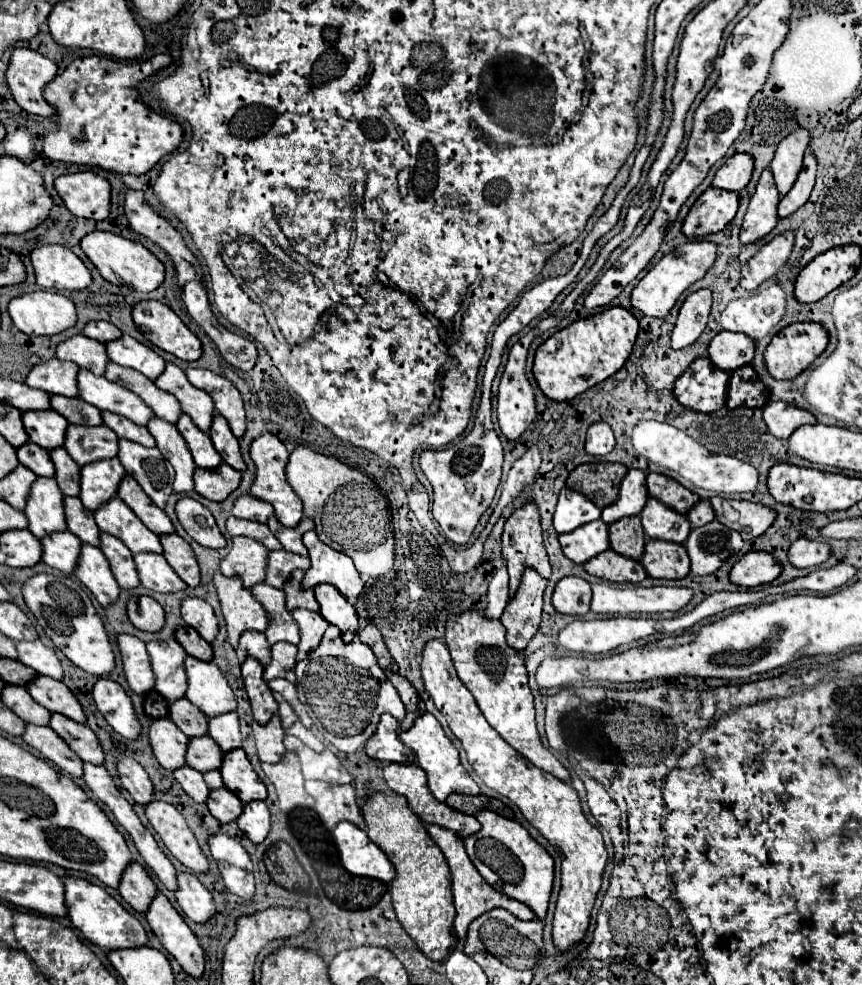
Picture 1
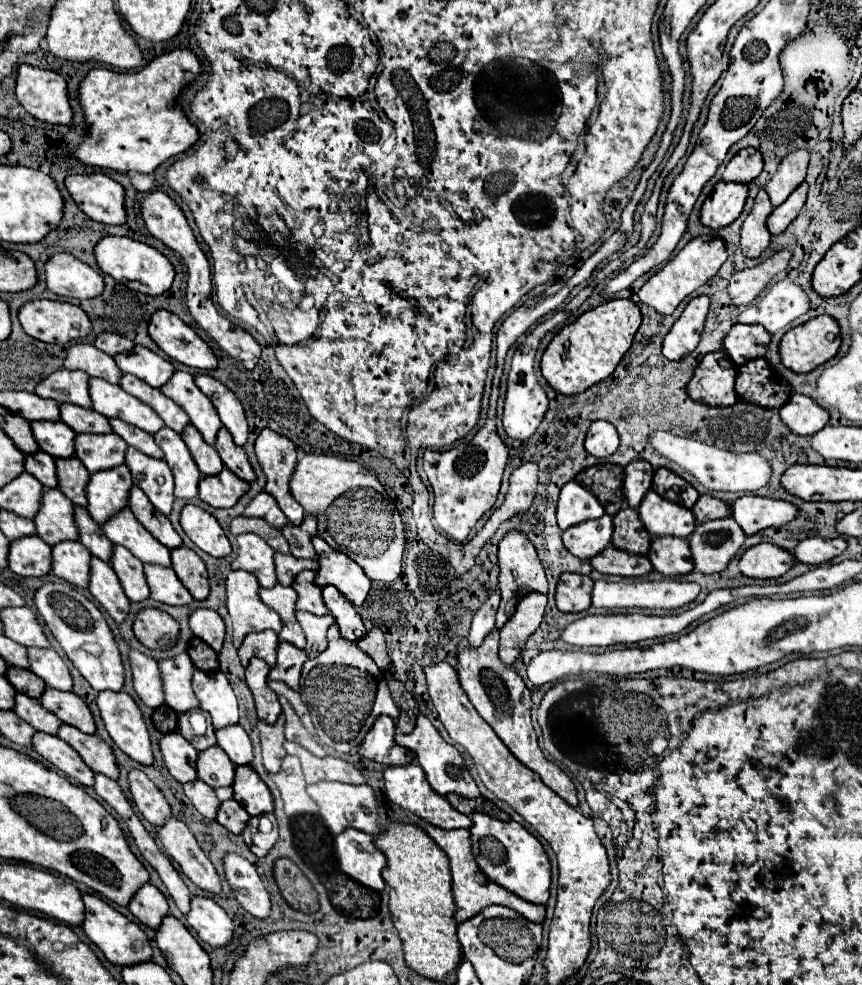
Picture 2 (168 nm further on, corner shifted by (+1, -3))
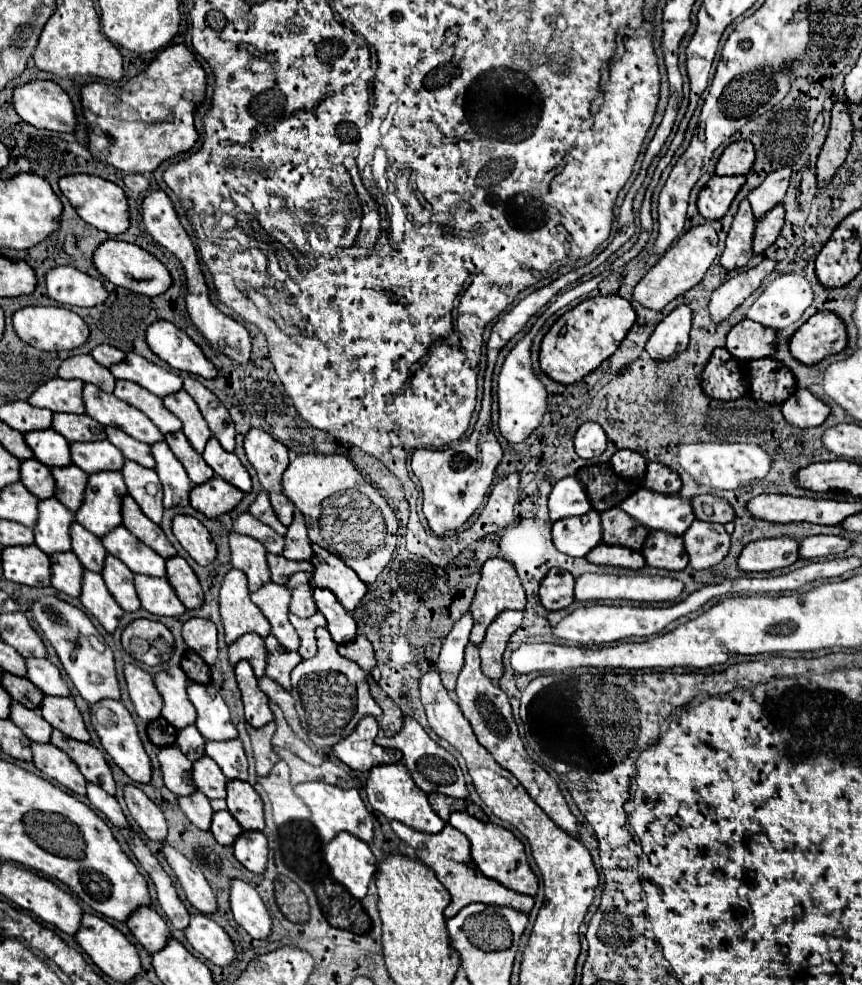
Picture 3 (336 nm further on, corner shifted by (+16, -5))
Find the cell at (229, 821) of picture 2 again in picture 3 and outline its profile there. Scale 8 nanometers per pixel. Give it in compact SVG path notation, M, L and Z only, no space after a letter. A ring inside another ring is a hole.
M220 810L220 812L216 812L214 814L214 818L212 818L212 834L214 834L214 838L220 842L220 844L224 844L224 846L228 846L228 844L232 844L234 840L236 840L236 836L242 832L242 826L232 818L232 814L228 812L228 810Z

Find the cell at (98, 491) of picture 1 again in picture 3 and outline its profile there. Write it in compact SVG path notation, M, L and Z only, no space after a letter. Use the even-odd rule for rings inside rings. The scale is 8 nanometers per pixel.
M120 472L90 474L82 506L76 510L76 522L102 538L122 522L120 508L126 496L126 484Z

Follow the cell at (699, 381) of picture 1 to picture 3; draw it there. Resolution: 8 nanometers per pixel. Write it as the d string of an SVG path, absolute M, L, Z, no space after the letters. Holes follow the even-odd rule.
M716 348L712 358L700 374L700 384L704 394L716 400L736 400L748 392L748 382L744 378L744 364L736 362L726 348Z

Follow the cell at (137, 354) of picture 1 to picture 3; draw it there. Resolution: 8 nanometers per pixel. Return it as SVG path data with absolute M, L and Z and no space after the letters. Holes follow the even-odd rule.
M128 354L124 362L110 366L110 372L114 374L114 378L132 380L160 398L178 392L182 388L182 378L178 374L160 368L138 354Z

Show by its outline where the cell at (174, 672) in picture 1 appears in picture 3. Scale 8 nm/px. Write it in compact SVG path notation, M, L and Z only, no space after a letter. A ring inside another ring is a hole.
M172 666L168 670L162 670L154 676L154 684L162 696L162 716L174 726L184 728L188 724L194 724L196 710L192 708L192 702L186 696L186 684L188 678L180 666Z

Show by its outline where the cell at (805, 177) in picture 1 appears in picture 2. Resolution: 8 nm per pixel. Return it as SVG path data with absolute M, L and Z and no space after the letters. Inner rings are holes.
M803 182L781 206L773 208L769 220L767 220L767 228L773 236L779 236L799 214L799 210L803 208L805 204L805 198L807 198L807 184Z

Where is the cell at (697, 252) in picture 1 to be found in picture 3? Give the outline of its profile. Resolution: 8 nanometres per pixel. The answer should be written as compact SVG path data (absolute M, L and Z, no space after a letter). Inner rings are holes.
M710 224L704 226L696 226L692 230L688 230L686 234L682 234L676 244L672 244L666 254L656 262L656 266L634 286L634 300L642 306L648 306L648 310L656 310L660 312L670 300L674 300L676 296L684 294L686 290L690 290L692 286L696 286L706 270L710 268L710 264L714 262L716 254L718 254L718 242L712 240L716 234L716 230Z

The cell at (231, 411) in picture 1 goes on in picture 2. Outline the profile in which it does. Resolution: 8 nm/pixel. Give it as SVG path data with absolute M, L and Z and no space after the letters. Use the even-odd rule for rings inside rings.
M207 374L195 376L195 384L213 402L223 426L231 432L235 444L243 446L247 442L247 420L245 420L245 412L239 398L225 384L221 384L219 380Z

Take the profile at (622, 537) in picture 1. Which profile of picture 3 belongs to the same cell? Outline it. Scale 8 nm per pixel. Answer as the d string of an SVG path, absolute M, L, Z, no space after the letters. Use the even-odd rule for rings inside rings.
M612 508L600 514L602 516L602 542L612 544L612 546L624 546L630 550L640 552L642 544L648 536L648 530L640 526L636 520L632 520L624 510Z

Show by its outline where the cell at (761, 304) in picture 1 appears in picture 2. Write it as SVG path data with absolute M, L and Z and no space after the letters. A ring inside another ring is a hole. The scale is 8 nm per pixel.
M785 278L779 280L755 306L747 306L739 314L741 324L763 324L767 332L775 334L777 330L791 324L795 318L809 312L811 300L803 288Z

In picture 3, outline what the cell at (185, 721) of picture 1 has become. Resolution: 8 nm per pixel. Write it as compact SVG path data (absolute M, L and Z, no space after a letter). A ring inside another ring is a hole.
M194 724L178 730L178 736L176 736L176 746L184 752L186 758L190 758L192 762L198 760L200 756L204 756L204 738L202 734L196 730Z

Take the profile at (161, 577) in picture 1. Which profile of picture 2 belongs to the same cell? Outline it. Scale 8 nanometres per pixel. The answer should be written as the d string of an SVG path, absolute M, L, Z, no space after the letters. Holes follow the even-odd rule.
M147 564L145 566L145 576L147 576L147 584L151 588L151 598L153 600L169 604L169 606L185 606L185 604L193 602L191 594L179 582L173 568Z

